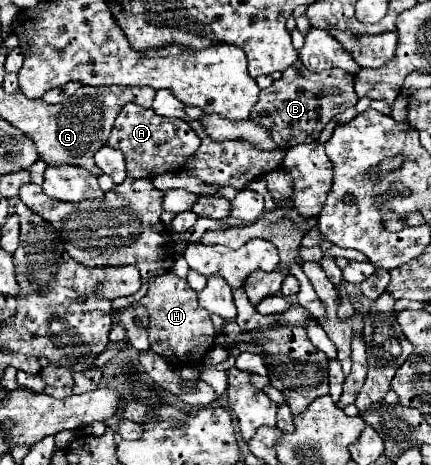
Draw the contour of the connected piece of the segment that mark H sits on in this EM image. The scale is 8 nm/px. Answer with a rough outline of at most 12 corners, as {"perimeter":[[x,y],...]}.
{"perimeter":[[168,270],[140,300],[150,348],[200,368],[216,342],[190,284]]}

